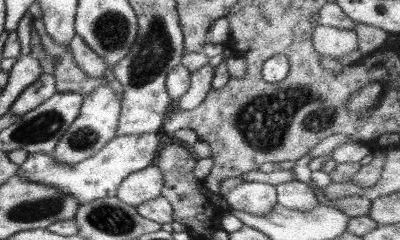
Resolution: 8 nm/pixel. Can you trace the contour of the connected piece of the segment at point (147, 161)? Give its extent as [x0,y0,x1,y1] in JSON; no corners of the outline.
[16,132,160,205]

